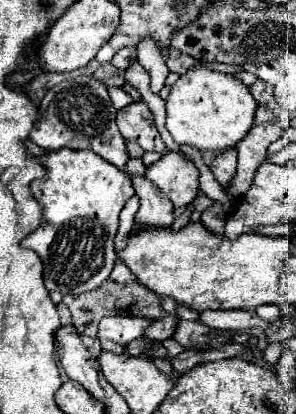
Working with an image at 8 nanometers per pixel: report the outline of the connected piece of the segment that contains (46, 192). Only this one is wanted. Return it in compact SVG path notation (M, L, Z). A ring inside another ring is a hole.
M62 148L56 152L48 152L46 156L40 156L38 162L42 162L48 168L48 172L42 178L34 180L30 188L36 202L42 208L42 222L32 236L22 240L22 246L38 252L40 260L44 262L44 284L50 292L76 296L86 290L94 290L108 278L112 270L116 258L112 240L118 230L118 214L124 208L126 200L134 196L134 188L122 170L118 170L116 166L112 166L92 150Z

